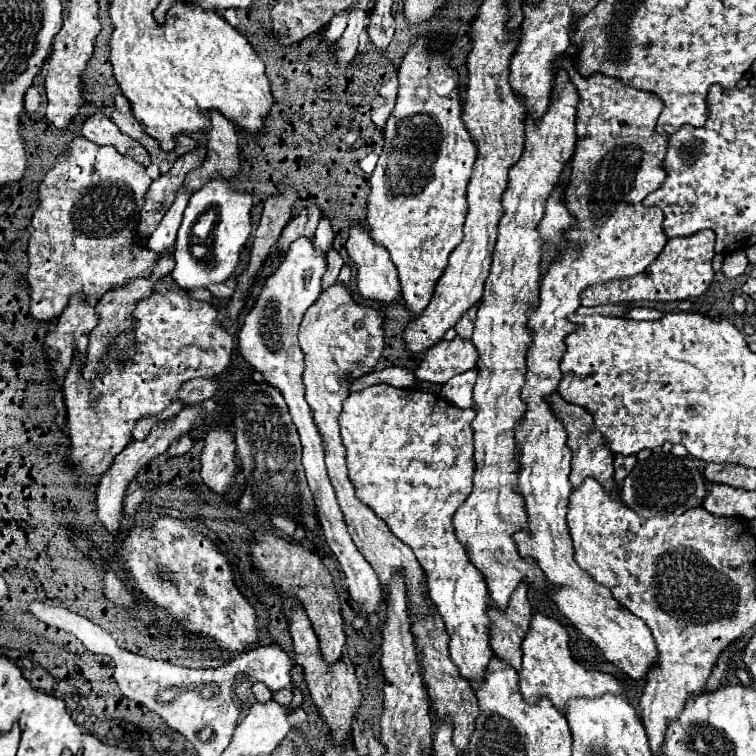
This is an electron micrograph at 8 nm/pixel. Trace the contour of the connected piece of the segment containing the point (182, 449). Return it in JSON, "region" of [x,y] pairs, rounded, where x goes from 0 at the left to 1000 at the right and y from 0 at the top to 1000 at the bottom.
{"region":[[[246,573],[246,575],[235,578],[235,583],[230,583],[230,589],[225,589],[225,594],[220,599],[225,599],[225,602],[243,602],[251,591],[254,591],[254,581]]]}

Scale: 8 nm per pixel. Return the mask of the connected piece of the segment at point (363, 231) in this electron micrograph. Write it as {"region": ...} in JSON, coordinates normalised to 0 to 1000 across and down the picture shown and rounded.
{"region":[[[471,295],[463,303],[458,332],[460,332],[460,340],[466,343],[468,353],[474,356],[474,361],[471,361],[474,390],[479,396],[505,398],[508,403],[519,403],[526,396],[526,390],[529,390],[529,374],[526,374],[526,361],[521,356],[521,348],[516,345],[516,337],[511,335],[511,329],[505,329],[503,324],[495,324],[495,319],[489,319],[487,303],[479,300],[476,295]]]}

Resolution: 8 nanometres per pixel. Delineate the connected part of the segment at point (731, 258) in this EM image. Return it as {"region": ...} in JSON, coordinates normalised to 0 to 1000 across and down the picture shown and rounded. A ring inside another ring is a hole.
{"region":[[[971,332],[958,337],[958,348],[955,348],[955,364],[963,369],[971,369],[976,364],[981,364],[989,353],[989,340],[984,332]]]}

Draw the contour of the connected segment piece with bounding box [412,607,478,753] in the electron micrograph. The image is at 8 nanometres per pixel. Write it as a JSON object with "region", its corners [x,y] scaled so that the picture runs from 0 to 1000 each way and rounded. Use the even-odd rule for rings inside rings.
{"region":[[[571,803],[574,811],[569,816],[553,816],[545,824],[545,840],[550,851],[550,866],[553,880],[561,896],[561,903],[566,909],[566,919],[574,927],[574,940],[579,948],[595,948],[601,954],[601,988],[606,996],[616,993],[616,985],[622,980],[622,972],[627,970],[627,954],[632,948],[632,930],[627,911],[622,903],[606,890],[606,882],[595,874],[593,866],[593,835],[587,829],[587,821],[579,816],[577,803]]]}

